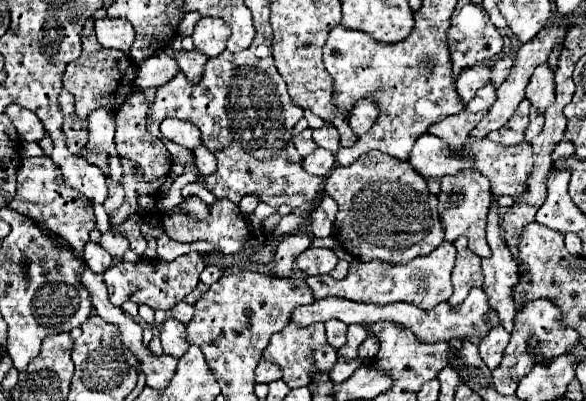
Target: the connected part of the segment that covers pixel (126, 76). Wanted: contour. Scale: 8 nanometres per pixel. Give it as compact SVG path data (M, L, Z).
M86 21L82 31L82 55L66 67L66 73L62 79L64 89L74 95L74 107L80 119L85 119L90 111L98 107L106 107L112 113L116 113L120 105L126 101L126 97L136 89L132 83L134 79L136 79L134 59L126 57L116 49L106 49L98 45L94 37L94 21Z

